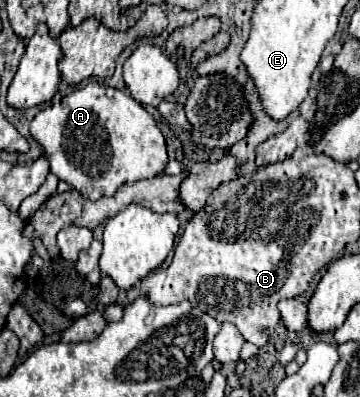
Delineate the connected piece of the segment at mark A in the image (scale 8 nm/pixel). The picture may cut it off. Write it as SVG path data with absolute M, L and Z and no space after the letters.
M95 81L87 83L81 89L75 89L71 95L39 111L31 123L31 135L43 147L51 163L51 173L55 173L61 181L69 183L89 201L113 195L123 183L135 183L141 179L157 177L165 171L169 161L165 137L159 131L155 119L145 111L145 107L133 97L129 97L125 91L105 87Z

